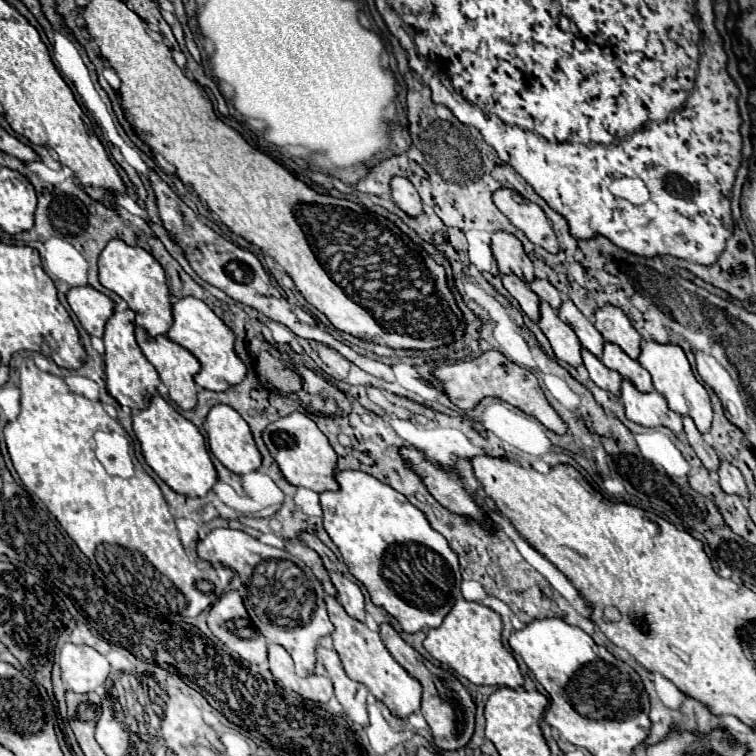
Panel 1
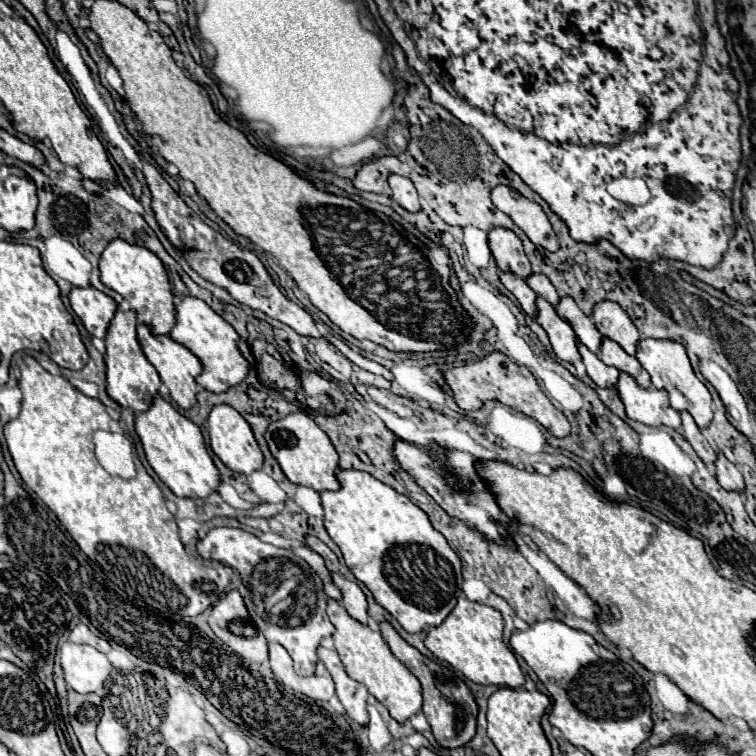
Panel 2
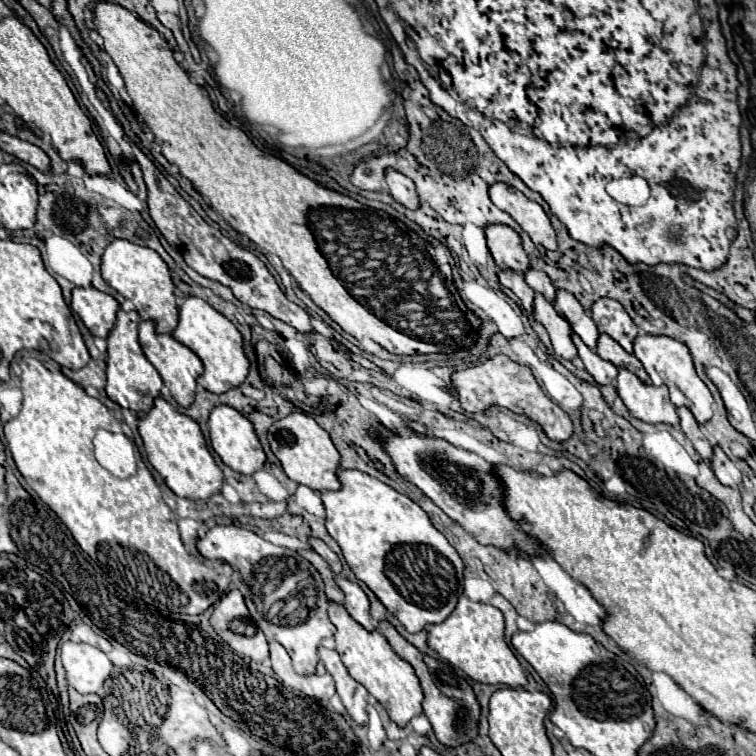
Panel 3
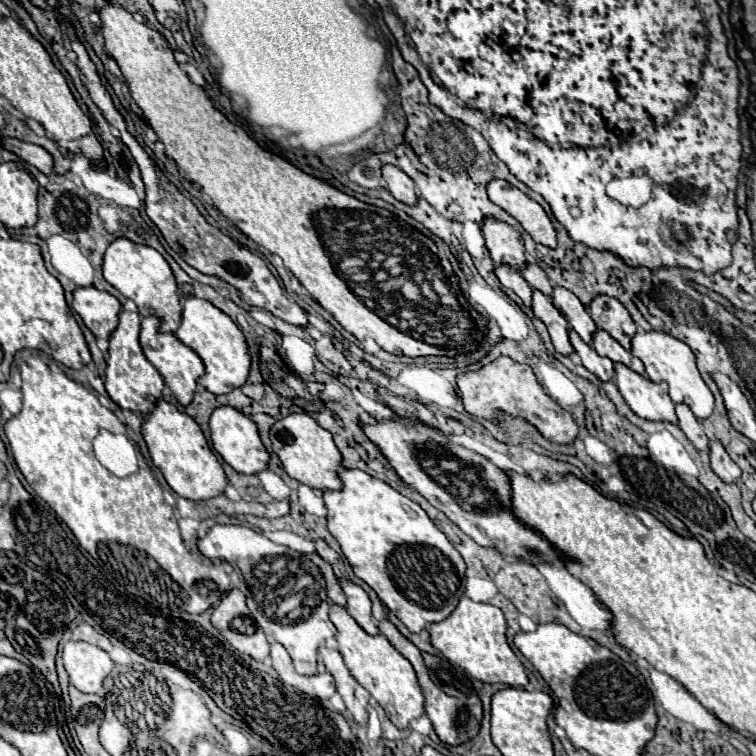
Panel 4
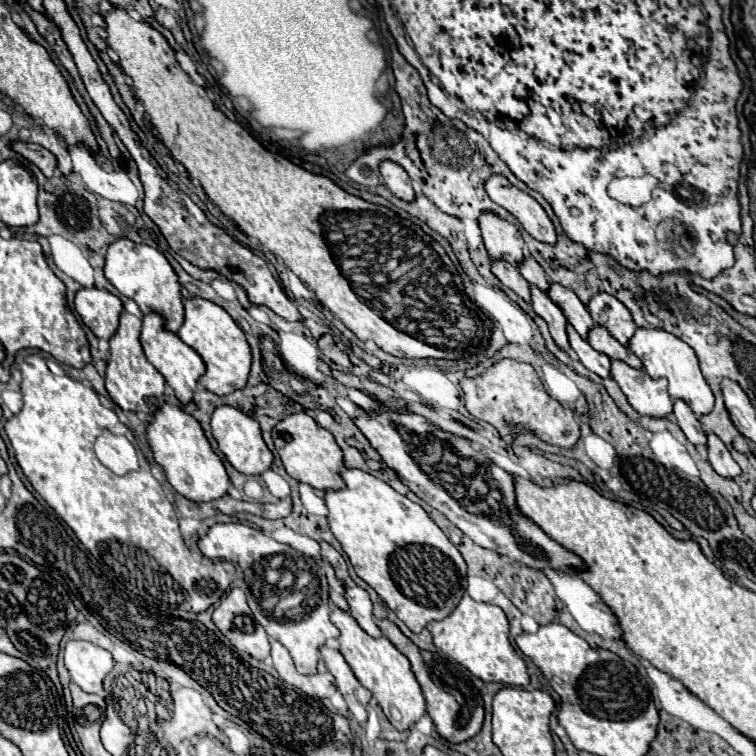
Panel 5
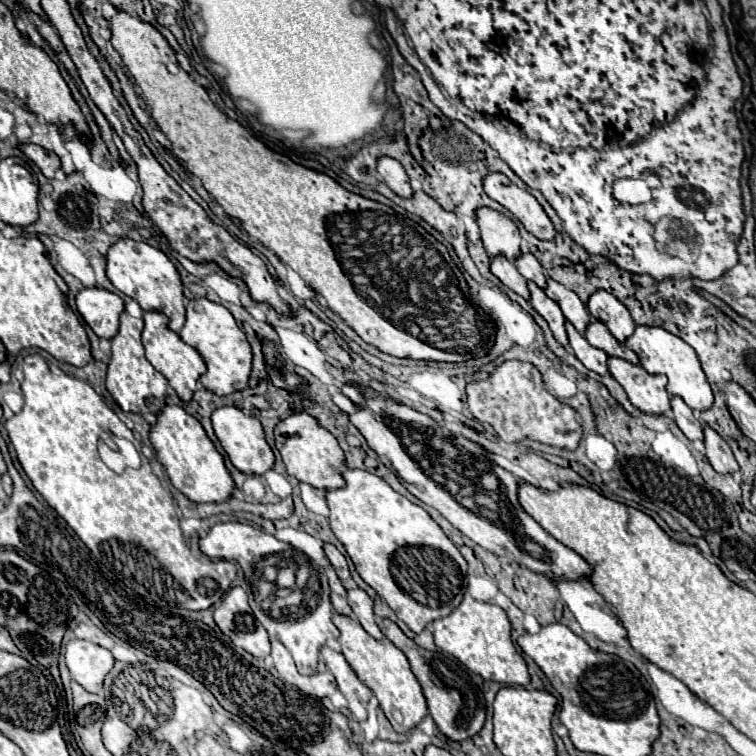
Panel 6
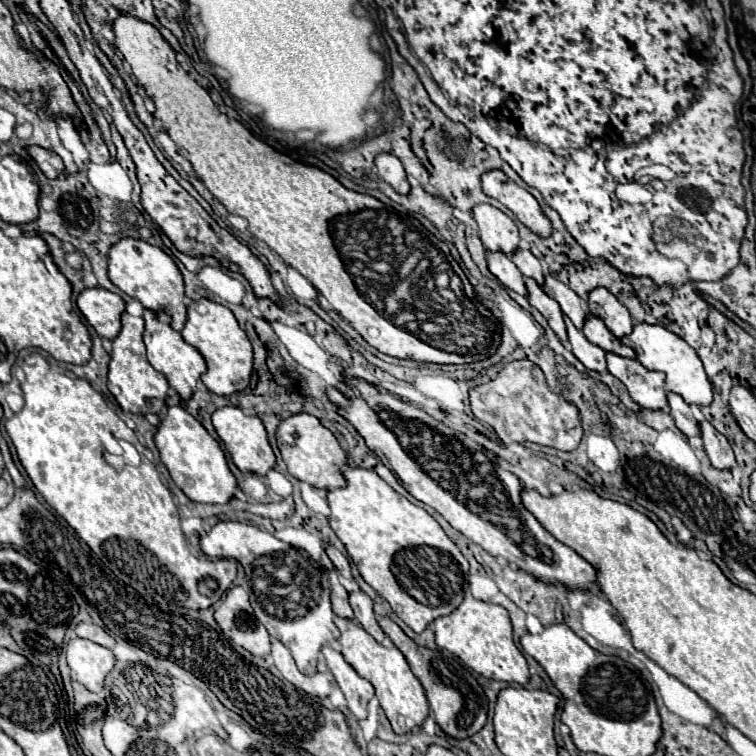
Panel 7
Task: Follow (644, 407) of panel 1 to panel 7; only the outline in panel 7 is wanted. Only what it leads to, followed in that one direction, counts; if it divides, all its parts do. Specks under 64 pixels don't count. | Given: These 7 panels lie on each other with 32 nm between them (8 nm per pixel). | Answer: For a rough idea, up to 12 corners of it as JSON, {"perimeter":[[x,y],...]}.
{"perimeter":[[606,352],[608,372],[644,408],[668,410],[664,376]]}

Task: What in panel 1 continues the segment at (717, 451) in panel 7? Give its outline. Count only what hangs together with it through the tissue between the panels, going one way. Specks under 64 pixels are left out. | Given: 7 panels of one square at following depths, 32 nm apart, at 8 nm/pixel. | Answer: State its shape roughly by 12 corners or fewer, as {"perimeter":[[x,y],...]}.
{"perimeter":[[720,460],[718,482],[724,492],[748,498],[740,470]]}

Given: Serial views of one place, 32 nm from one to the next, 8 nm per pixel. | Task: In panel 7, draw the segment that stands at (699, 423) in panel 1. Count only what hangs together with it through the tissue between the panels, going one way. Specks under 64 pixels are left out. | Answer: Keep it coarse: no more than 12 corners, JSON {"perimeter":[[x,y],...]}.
{"perimeter":[[634,324],[622,342],[666,390],[710,404],[712,386],[696,350],[660,324]]}

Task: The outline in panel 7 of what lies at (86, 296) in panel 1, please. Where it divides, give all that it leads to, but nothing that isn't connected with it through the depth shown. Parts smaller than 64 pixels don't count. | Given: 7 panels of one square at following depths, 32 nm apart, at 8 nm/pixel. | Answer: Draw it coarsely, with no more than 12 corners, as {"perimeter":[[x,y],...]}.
{"perimeter":[[86,288],[76,304],[102,338],[122,330],[126,304],[104,288]]}

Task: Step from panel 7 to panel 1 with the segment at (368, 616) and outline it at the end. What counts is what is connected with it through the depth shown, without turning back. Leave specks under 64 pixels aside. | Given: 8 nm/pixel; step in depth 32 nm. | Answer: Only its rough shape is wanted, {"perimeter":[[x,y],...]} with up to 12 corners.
{"perimeter":[[330,572],[344,610],[366,622],[364,594],[340,572]]}

